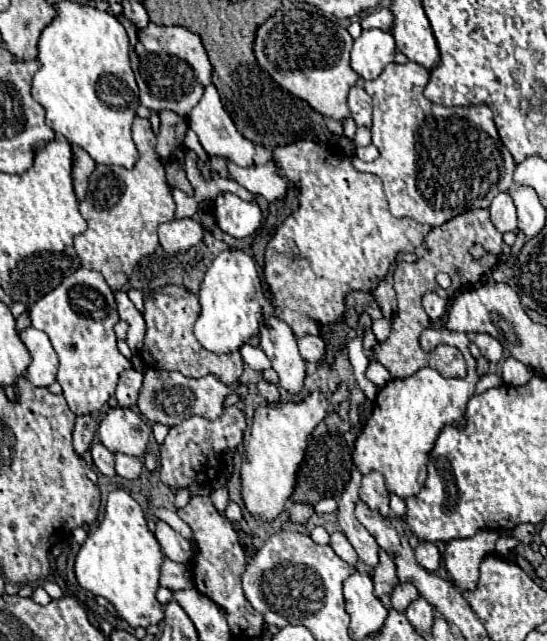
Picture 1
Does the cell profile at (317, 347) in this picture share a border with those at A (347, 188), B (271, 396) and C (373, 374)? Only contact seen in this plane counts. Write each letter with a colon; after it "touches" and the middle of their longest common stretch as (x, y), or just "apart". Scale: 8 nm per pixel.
A: touches (309, 334)
B: apart
C: apart

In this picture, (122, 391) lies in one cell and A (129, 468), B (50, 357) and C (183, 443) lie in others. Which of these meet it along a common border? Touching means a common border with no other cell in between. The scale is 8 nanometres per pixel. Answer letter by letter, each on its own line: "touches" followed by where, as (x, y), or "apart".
A: apart
B: apart
C: apart

